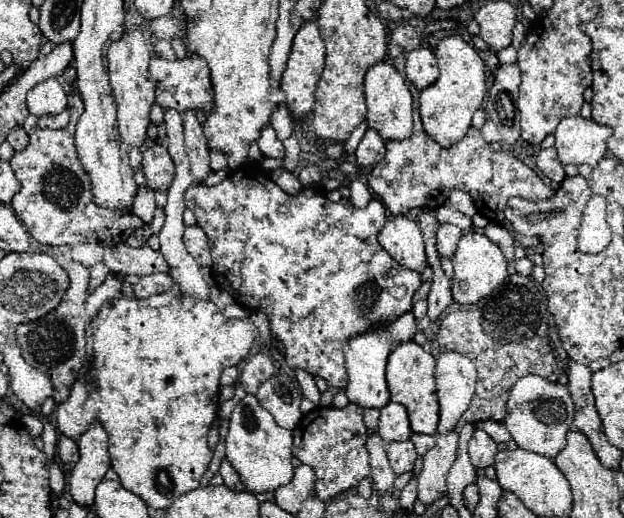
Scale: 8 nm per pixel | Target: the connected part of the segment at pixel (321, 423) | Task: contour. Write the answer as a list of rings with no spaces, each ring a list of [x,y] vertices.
[[[348,403],[346,407],[316,407],[308,415],[302,415],[298,429],[294,431],[294,451],[292,455],[310,465],[316,473],[314,491],[322,501],[340,495],[342,491],[356,487],[362,479],[370,475],[368,451],[364,447],[368,429],[362,423],[364,409]]]

